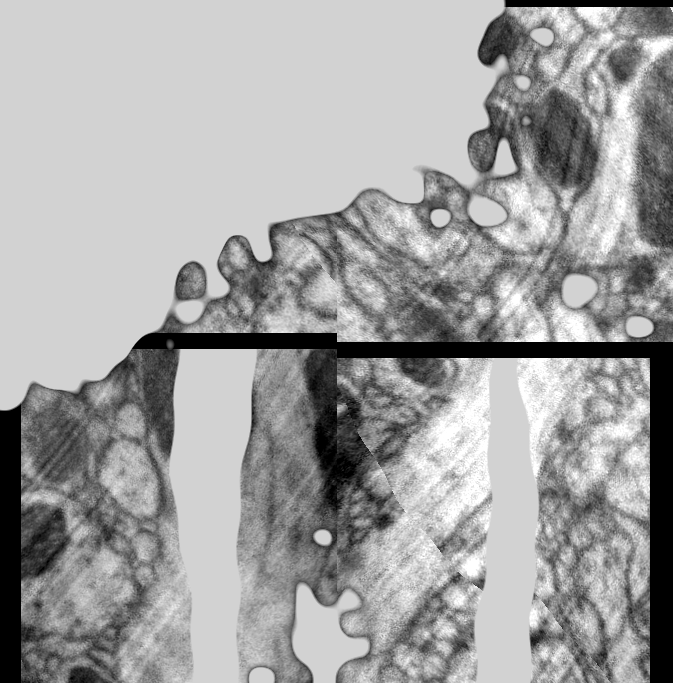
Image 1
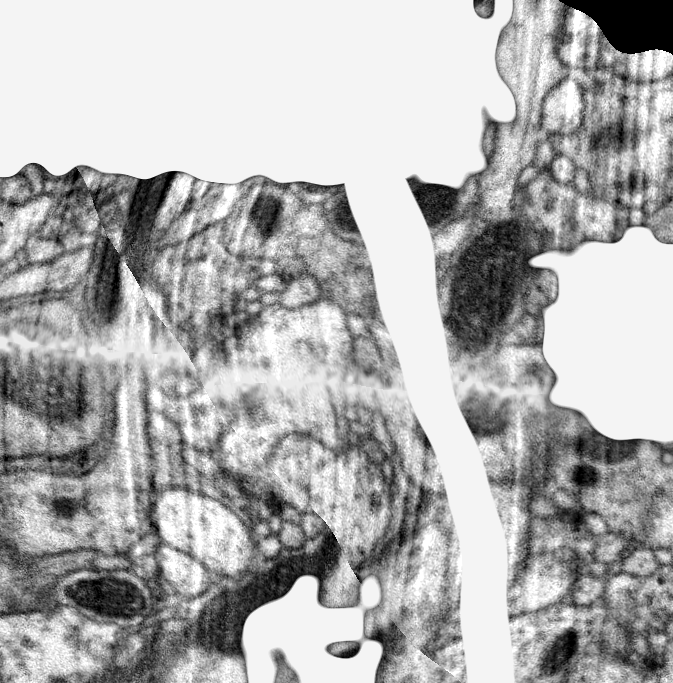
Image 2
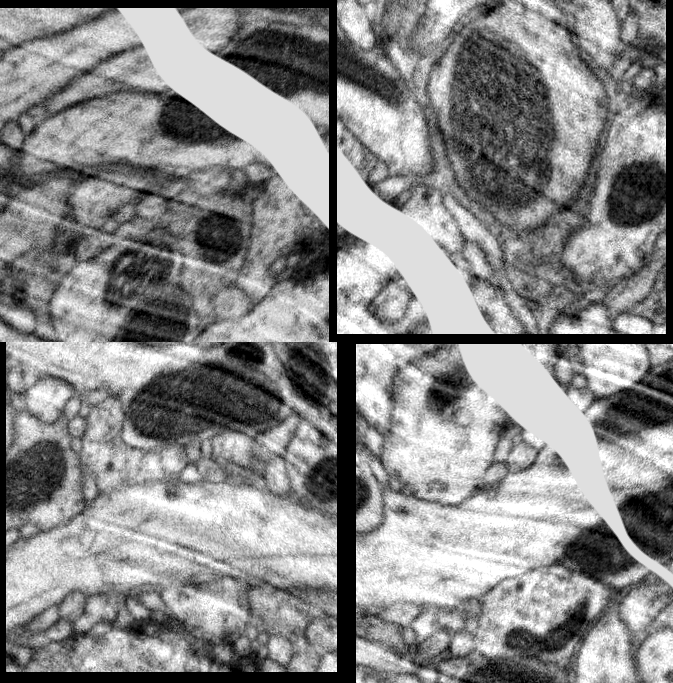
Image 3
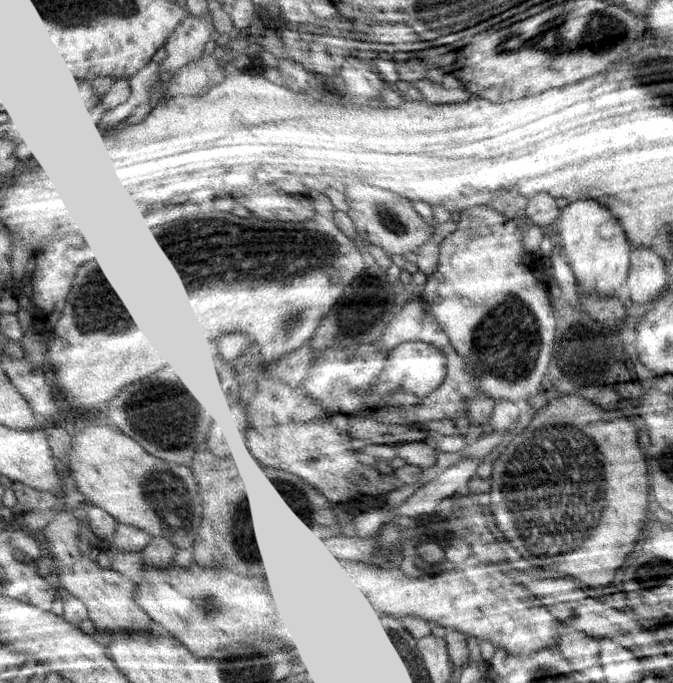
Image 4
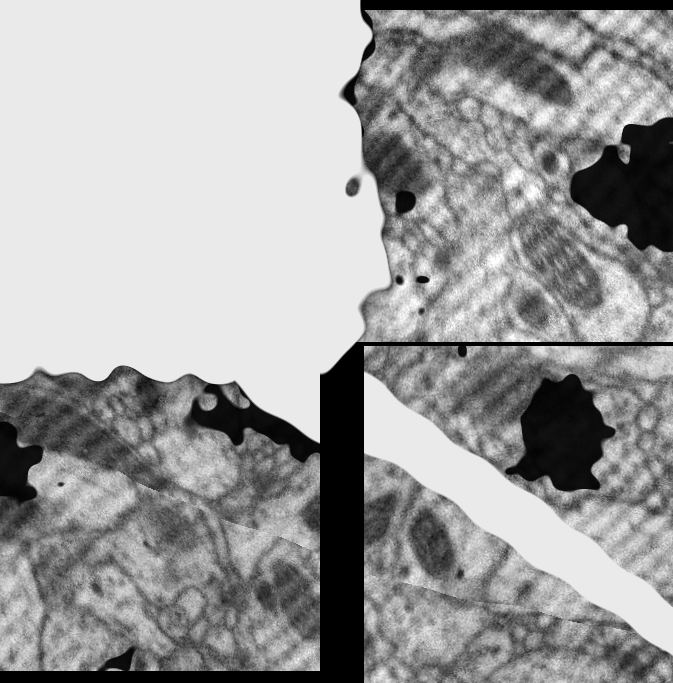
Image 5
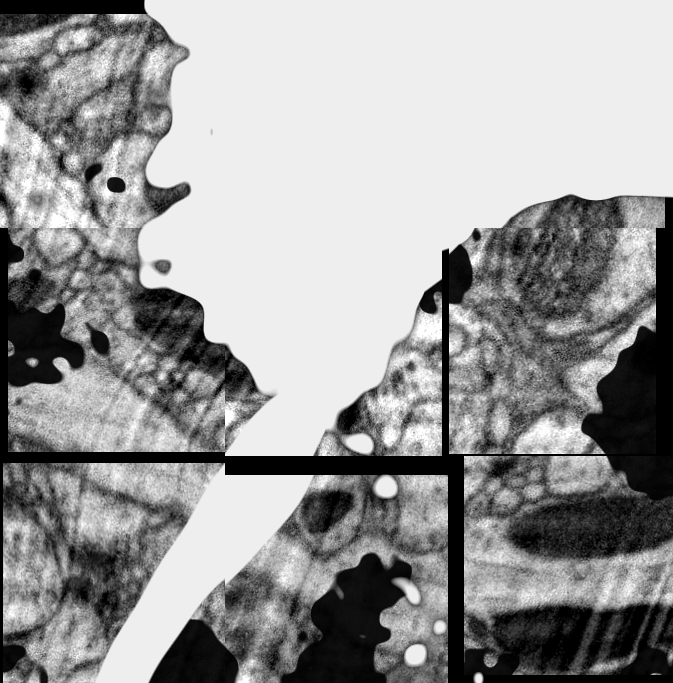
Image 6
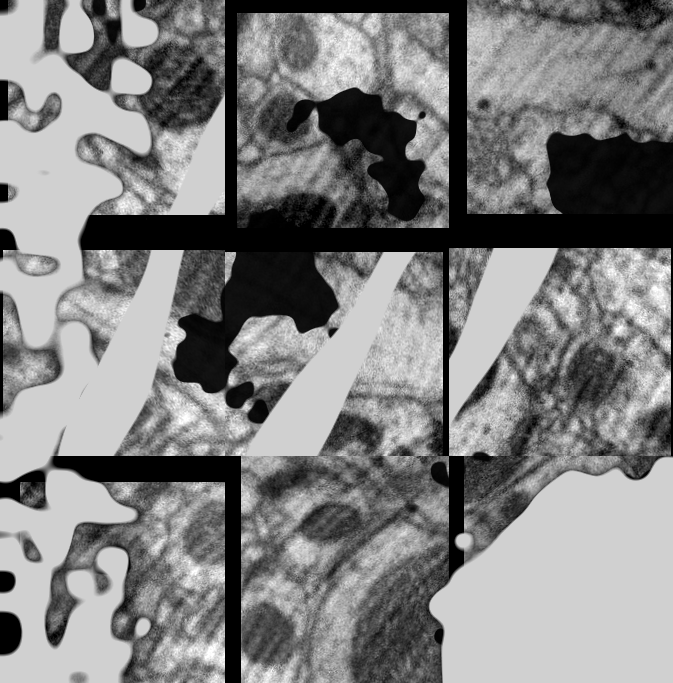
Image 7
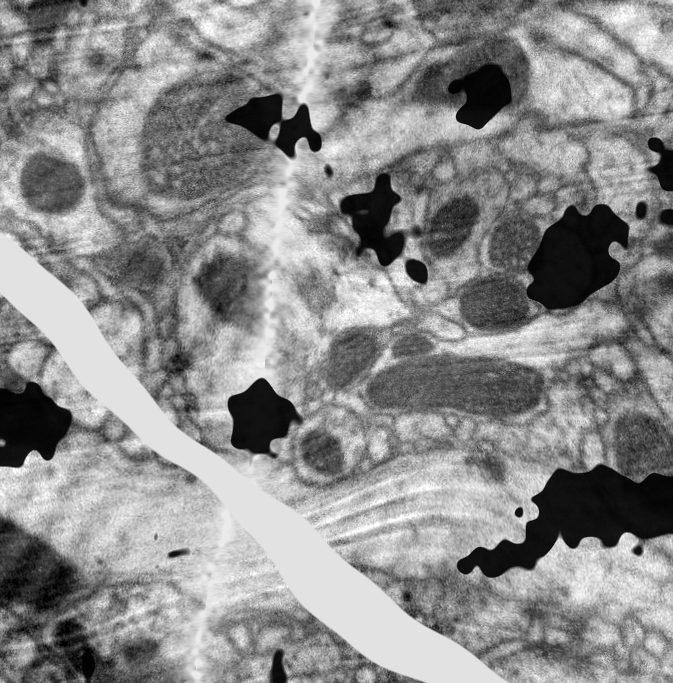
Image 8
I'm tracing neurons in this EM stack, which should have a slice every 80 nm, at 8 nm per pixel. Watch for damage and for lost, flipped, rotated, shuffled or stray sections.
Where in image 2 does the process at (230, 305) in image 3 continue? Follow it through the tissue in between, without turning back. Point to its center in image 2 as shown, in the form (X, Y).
(300, 290)

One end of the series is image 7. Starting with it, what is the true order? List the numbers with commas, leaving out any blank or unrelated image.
7, 4, 1, 8, 3, 6, 2, 5

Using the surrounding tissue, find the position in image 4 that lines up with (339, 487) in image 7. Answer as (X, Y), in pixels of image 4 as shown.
(654, 606)

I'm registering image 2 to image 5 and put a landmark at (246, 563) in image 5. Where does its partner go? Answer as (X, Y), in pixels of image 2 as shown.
(540, 478)

